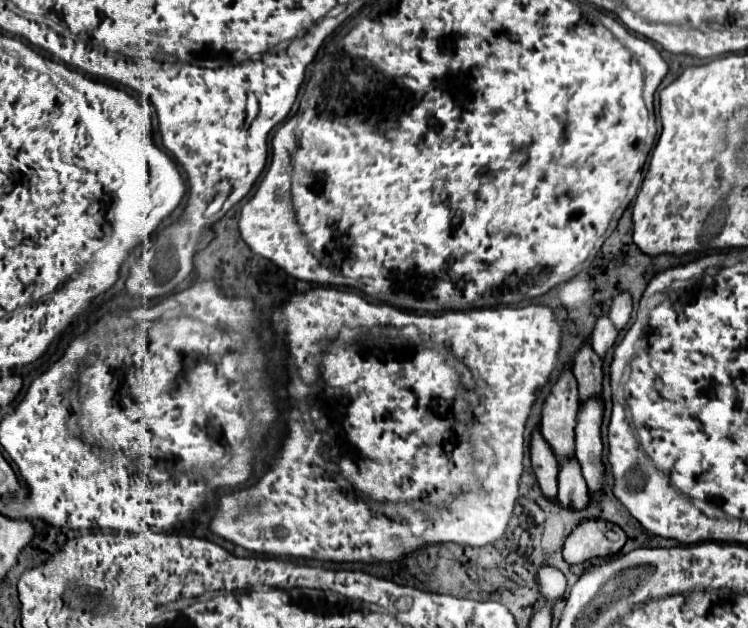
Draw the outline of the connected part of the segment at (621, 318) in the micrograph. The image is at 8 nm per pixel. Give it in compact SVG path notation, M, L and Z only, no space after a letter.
M624 290L624 292L620 292L620 294L614 296L612 308L610 308L612 322L616 322L618 330L622 330L628 324L630 314L632 314L632 294Z

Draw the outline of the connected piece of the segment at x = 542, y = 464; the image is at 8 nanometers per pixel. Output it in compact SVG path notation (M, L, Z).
M536 428L532 432L532 440L530 440L530 460L532 460L532 468L534 474L538 478L538 484L542 488L542 492L554 500L556 498L556 476L558 476L558 460L556 454L552 452L552 448L548 446L548 442L540 436L540 428Z

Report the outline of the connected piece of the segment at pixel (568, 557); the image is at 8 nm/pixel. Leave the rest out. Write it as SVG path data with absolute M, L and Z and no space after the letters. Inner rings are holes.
M584 518L564 540L564 560L570 564L580 564L596 556L616 554L626 542L626 534L620 526L606 522L602 518ZM604 530L616 530L620 534L618 542L610 542Z

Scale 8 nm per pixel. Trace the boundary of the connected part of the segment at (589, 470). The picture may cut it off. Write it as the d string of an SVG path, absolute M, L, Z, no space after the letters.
M590 396L578 406L576 418L576 458L580 460L582 474L588 484L588 492L596 492L602 486L602 440L600 426L604 418L604 400Z

